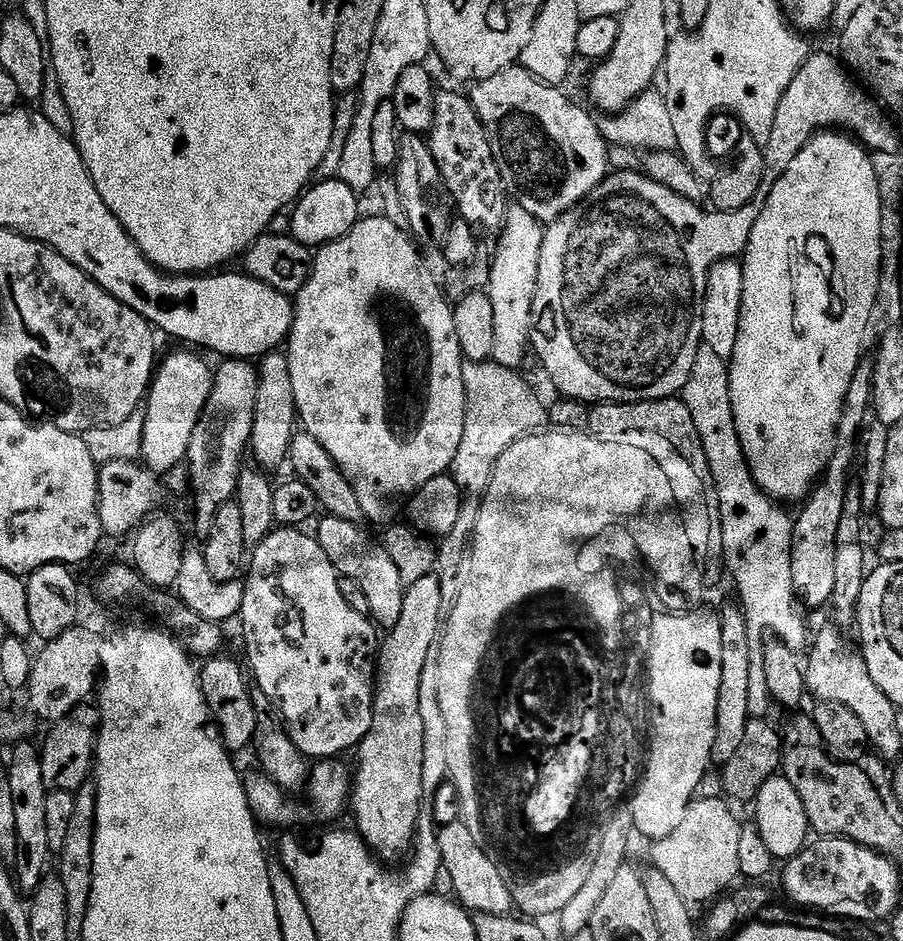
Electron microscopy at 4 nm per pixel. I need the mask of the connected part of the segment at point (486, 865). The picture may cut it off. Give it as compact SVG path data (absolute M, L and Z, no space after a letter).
M463 822L448 824L445 828L443 825L438 832L438 846L442 854L442 867L450 870L450 878L454 881L455 899L469 913L507 916L513 911L509 881L498 870L495 862L484 853L484 849L478 846L478 842L474 842L474 834L470 834Z

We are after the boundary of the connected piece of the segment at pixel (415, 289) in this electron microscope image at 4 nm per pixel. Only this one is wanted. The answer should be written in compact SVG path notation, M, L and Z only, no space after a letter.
M383 214L365 215L356 221L356 225L340 240L326 244L315 253L312 274L306 286L294 297L296 317L292 333L286 341L286 355L290 366L290 382L294 382L294 402L296 414L303 431L308 432L334 458L334 462L342 470L342 474L350 482L354 493L358 496L359 505L364 511L364 520L373 520L376 524L388 526L397 519L396 511L430 478L445 475L451 469L454 458L458 454L458 446L462 442L462 434L466 426L466 386L464 385L464 352L458 342L456 329L456 313L453 305L445 296L441 281L432 277L430 269L424 265L420 257L421 249L414 243L413 237L403 232Z

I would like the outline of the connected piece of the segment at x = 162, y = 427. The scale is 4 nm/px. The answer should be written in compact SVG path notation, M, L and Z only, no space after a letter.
M192 350L180 351L184 352L176 352L165 360L163 357L155 369L143 409L144 433L140 460L145 468L155 474L168 472L179 464L181 467L187 461L194 428L202 418L212 389L214 372L211 367L208 369L207 362L203 360L205 357Z

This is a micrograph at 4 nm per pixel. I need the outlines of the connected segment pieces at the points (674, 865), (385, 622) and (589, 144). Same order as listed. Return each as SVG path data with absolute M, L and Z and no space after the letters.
M700 798L693 799L692 805L686 810L686 818L682 818L682 822L678 822L678 826L669 836L664 836L651 845L651 863L658 871L670 878L670 882L678 889L678 894L690 898L693 905L704 903L707 905L709 902L715 901L721 894L727 893L724 891L740 876L738 838L741 831L742 824L736 821L735 814L726 805L703 804Z
M328 516L319 521L320 529L314 532L319 540L322 550L326 550L326 558L336 567L337 573L346 578L352 578L362 588L370 604L371 619L375 621L381 629L391 630L398 626L398 620L402 618L402 604L406 586L398 574L398 566L394 566L394 561L390 554L379 543L376 544L363 532L359 523L342 521L340 518Z
M513 66L507 68L505 72L498 73L497 76L492 76L489 80L479 81L473 88L476 89L470 92L470 99L474 110L478 114L478 118L482 122L482 126L488 131L488 137L492 139L492 147L496 149L496 161L500 167L502 178L504 179L504 187L508 189L509 193L511 193L515 199L516 196L520 199L519 207L525 212L534 214L534 218L539 220L541 224L545 226L553 224L556 220L563 219L572 208L583 205L585 201L591 197L592 193L595 192L596 188L603 183L605 177L609 175L610 145L608 141L605 140L604 135L600 133L599 123L597 123L595 119L592 121L591 114L593 115L593 113L591 111L588 111L589 113L583 112L574 101L567 100L559 87L552 87L537 80L524 67Z

